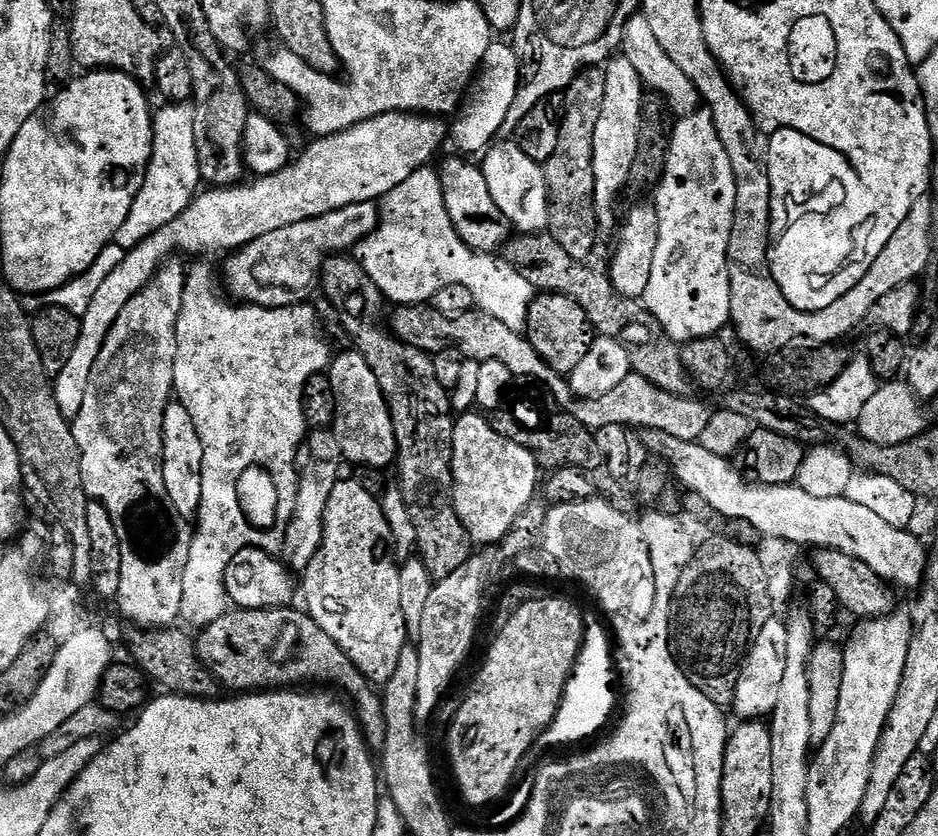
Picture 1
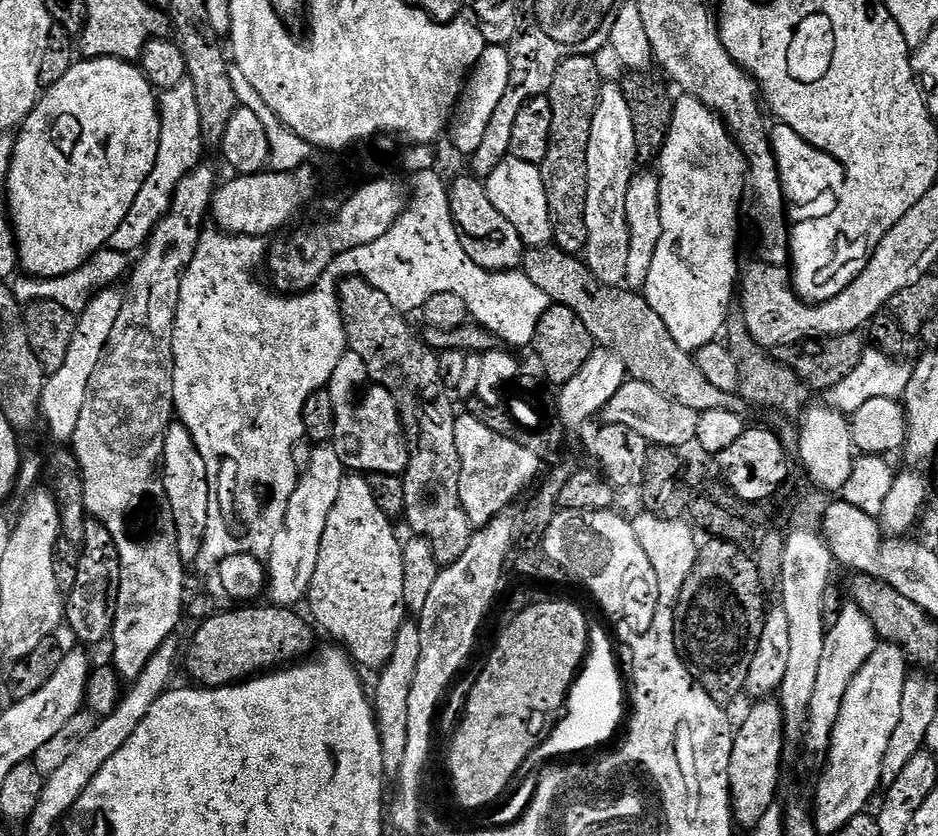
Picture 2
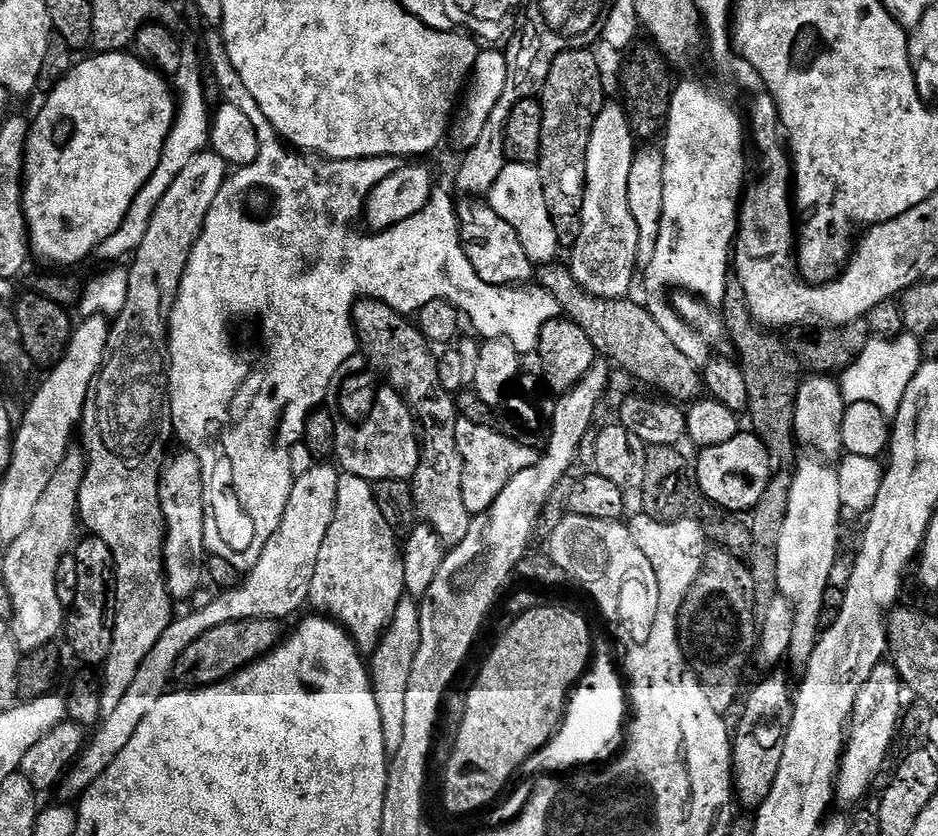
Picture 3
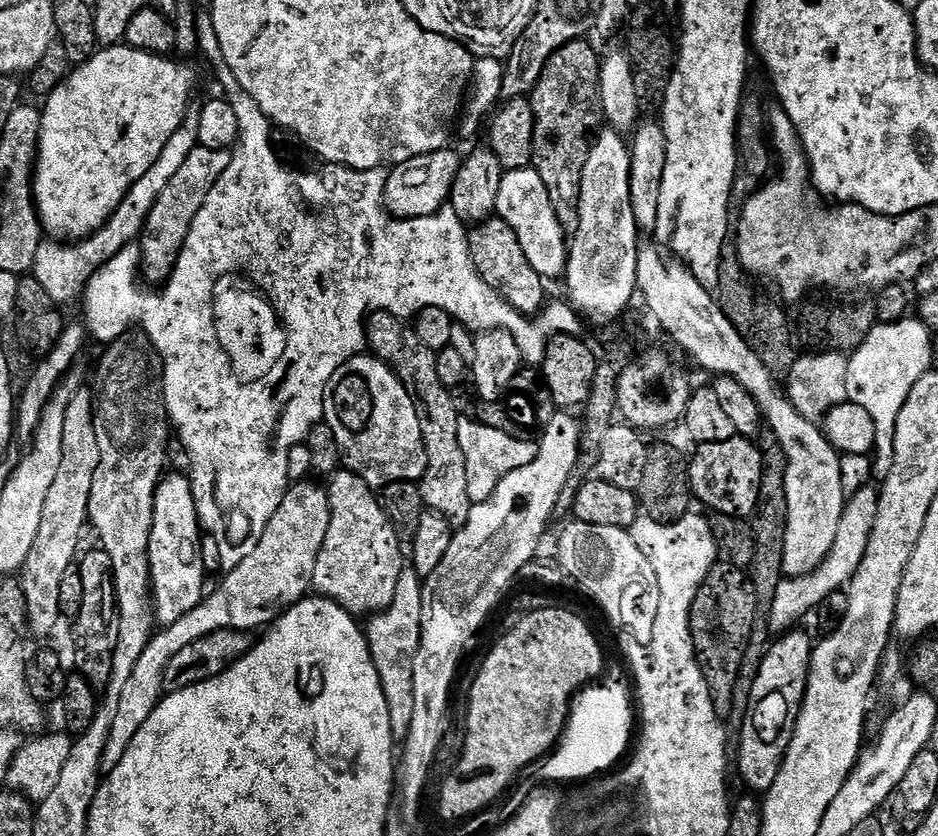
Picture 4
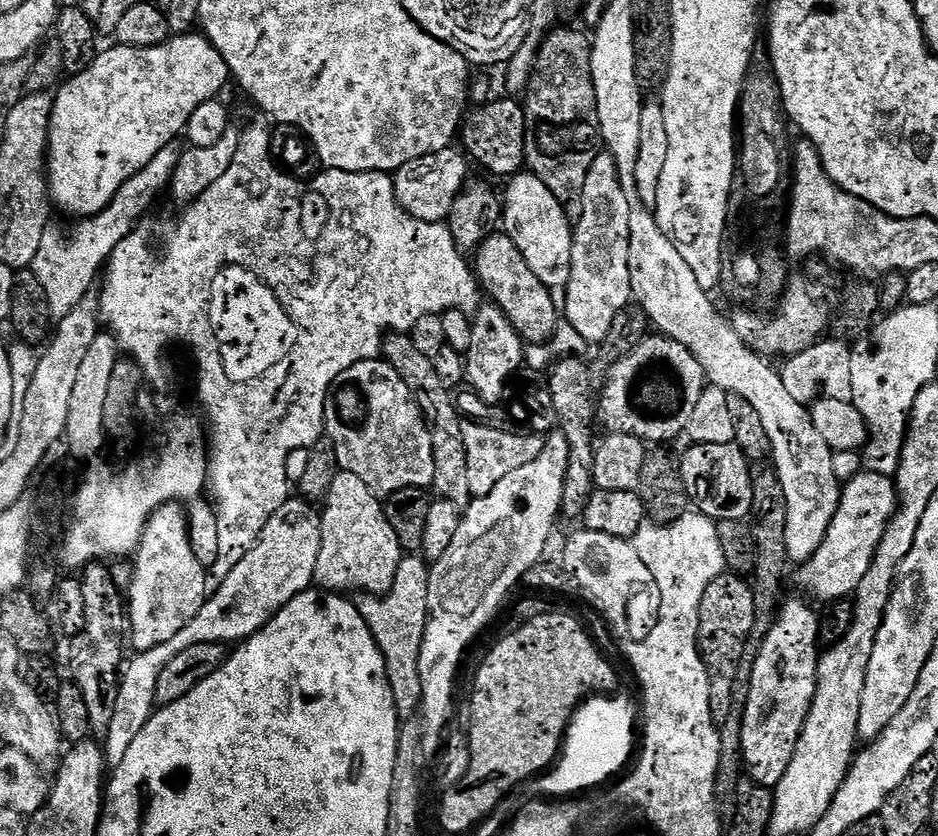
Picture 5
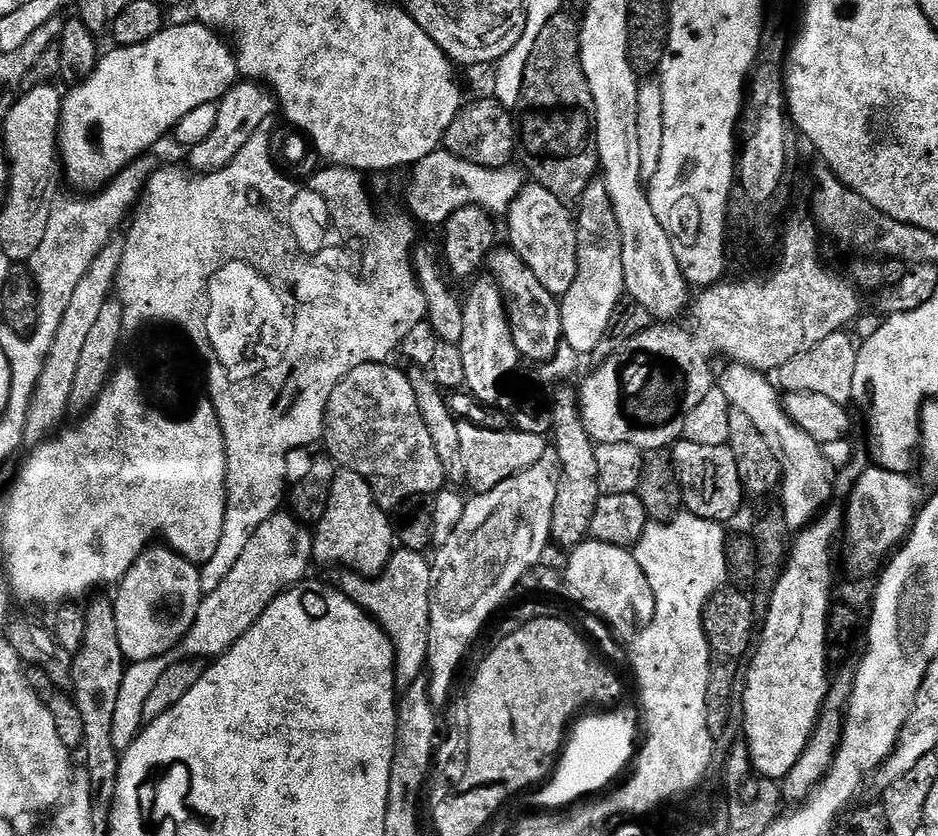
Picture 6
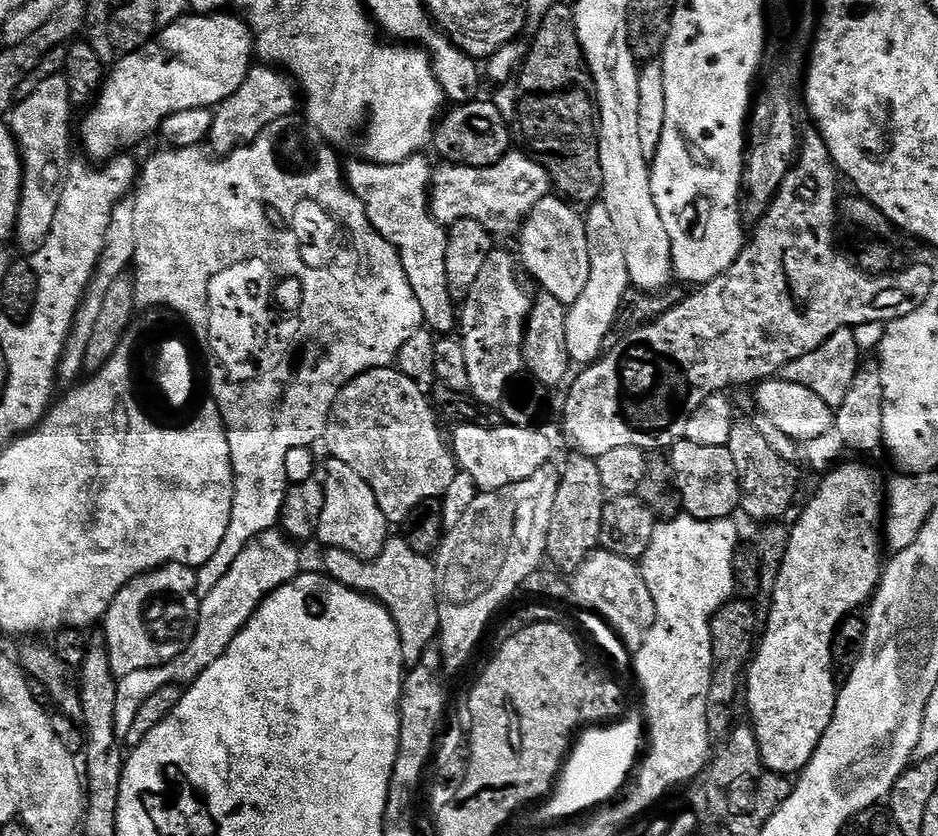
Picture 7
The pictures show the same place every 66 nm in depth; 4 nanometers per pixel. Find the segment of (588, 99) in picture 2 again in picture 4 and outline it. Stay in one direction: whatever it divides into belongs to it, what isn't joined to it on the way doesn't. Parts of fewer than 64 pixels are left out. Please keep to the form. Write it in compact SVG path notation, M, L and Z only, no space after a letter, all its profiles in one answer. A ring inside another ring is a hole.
M584 38L571 40L553 53L530 93L534 110L532 164L542 182L546 182L546 194L554 202L554 214L558 214L565 234L575 234L580 225L580 175L592 149L594 133L602 124L602 60L586 41Z

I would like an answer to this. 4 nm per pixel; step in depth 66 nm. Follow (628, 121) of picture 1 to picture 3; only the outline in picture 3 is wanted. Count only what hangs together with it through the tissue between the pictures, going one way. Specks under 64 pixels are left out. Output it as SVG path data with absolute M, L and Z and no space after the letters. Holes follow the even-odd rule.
M605 103L594 122L586 150L586 186L582 206L582 230L576 243L571 245L570 267L574 278L584 291L603 300L627 297L632 288L632 275L638 271L638 226L630 214L626 198L626 182L638 144L628 124L628 114L619 103Z

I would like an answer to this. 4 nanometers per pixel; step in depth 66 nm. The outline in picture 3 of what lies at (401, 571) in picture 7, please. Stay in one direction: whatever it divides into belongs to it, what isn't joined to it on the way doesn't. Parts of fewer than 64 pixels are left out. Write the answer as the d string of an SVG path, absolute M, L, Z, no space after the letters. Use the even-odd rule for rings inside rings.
M412 598L401 600L398 610L394 610L394 618L385 630L384 637L370 654L374 700L378 702L378 714L382 717L382 738L390 754L396 752L398 746L402 746L402 738L406 735L406 690L410 686L410 670L414 670L414 658L418 654L422 638L419 618L419 603Z

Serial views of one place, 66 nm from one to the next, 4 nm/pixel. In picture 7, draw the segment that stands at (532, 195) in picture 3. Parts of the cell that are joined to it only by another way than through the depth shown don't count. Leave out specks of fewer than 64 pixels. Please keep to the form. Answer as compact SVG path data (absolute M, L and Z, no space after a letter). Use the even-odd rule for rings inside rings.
M546 195L542 198L542 202L538 202L538 206L534 206L534 210L530 210L530 214L524 219L524 227L520 229L518 239L520 239L521 260L519 263L522 268L522 263L524 263L525 270L540 283L539 287L543 291L554 294L554 298L558 298L558 302L571 306L578 298L578 294L582 294L582 290L586 288L586 278L590 276L590 260L583 215L569 201L559 195Z

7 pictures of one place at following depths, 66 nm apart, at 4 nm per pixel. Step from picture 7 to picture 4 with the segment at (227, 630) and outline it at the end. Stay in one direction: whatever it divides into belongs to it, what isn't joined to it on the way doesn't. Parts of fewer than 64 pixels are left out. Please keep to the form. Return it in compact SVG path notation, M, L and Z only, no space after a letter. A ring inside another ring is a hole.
M296 482L289 487L288 493L282 498L282 506L274 510L274 518L262 530L262 538L258 538L258 546L249 556L240 556L237 564L228 572L228 577L209 591L201 600L200 604L190 614L178 618L178 622L161 627L153 635L152 640L142 650L142 658L138 658L138 664L134 666L134 672L126 681L126 687L122 690L122 698L118 698L118 714L114 717L114 726L110 738L106 742L106 750L102 754L100 762L101 773L107 774L122 762L122 754L130 750L130 742L134 742L134 734L142 730L146 718L160 703L164 692L164 671L170 666L170 658L178 654L178 650L190 646L190 642L198 642L198 638L206 638L206 634L214 634L218 630L238 630L239 632L251 633L252 628L263 629L271 625L272 621L284 613L290 606L309 595L314 578L314 566L318 566L318 554L322 550L322 542L326 542L326 530L330 530L330 518L332 507L328 501L328 489L323 483L312 484L313 482Z

